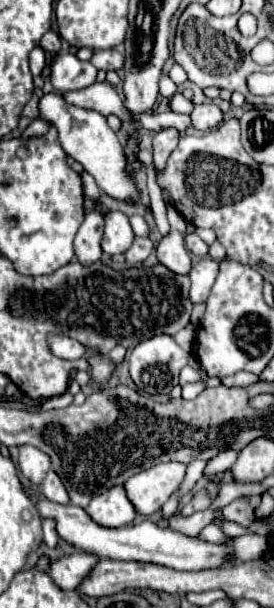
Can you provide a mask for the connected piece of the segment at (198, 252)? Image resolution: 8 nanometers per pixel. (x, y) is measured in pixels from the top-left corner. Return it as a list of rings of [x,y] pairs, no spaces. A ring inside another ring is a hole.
[[[187,234],[185,236],[185,246],[187,246],[187,250],[191,252],[191,254],[195,254],[195,256],[207,256],[207,252],[209,252],[209,246],[197,236],[197,234]]]

